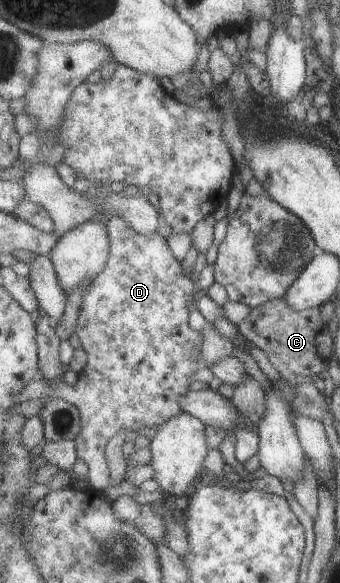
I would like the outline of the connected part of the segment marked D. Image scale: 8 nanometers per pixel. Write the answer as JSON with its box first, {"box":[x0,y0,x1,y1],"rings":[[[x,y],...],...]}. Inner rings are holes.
{"box":[16,217,216,491],"rings":[[[113,217],[107,221],[106,231],[110,237],[110,258],[102,274],[85,291],[76,326],[75,333],[87,356],[87,364],[78,374],[79,380],[74,385],[66,384],[62,380],[52,385],[40,376],[16,396],[17,403],[34,398],[59,397],[79,408],[82,427],[74,441],[79,458],[90,468],[86,484],[99,491],[111,486],[108,460],[105,458],[106,446],[111,438],[123,429],[139,433],[141,428],[160,426],[182,411],[179,399],[189,390],[189,375],[199,369],[198,354],[202,347],[202,332],[187,325],[191,314],[189,302],[197,292],[207,292],[216,281],[211,266],[201,272],[199,282],[183,274],[181,261],[173,256],[165,241],[165,232],[139,234],[121,217]]]}

